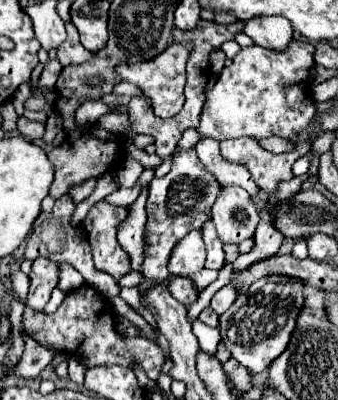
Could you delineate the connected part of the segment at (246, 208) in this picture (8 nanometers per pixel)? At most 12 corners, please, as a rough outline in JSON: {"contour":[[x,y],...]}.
{"contour":[[221,187],[213,223],[221,243],[253,237],[259,211],[245,189]]}

